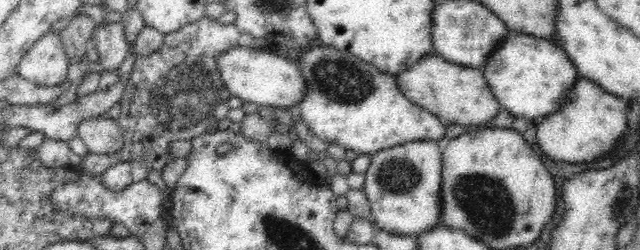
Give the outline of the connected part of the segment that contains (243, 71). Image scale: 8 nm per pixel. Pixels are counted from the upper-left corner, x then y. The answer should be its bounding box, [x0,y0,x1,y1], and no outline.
[214,45,306,108]

